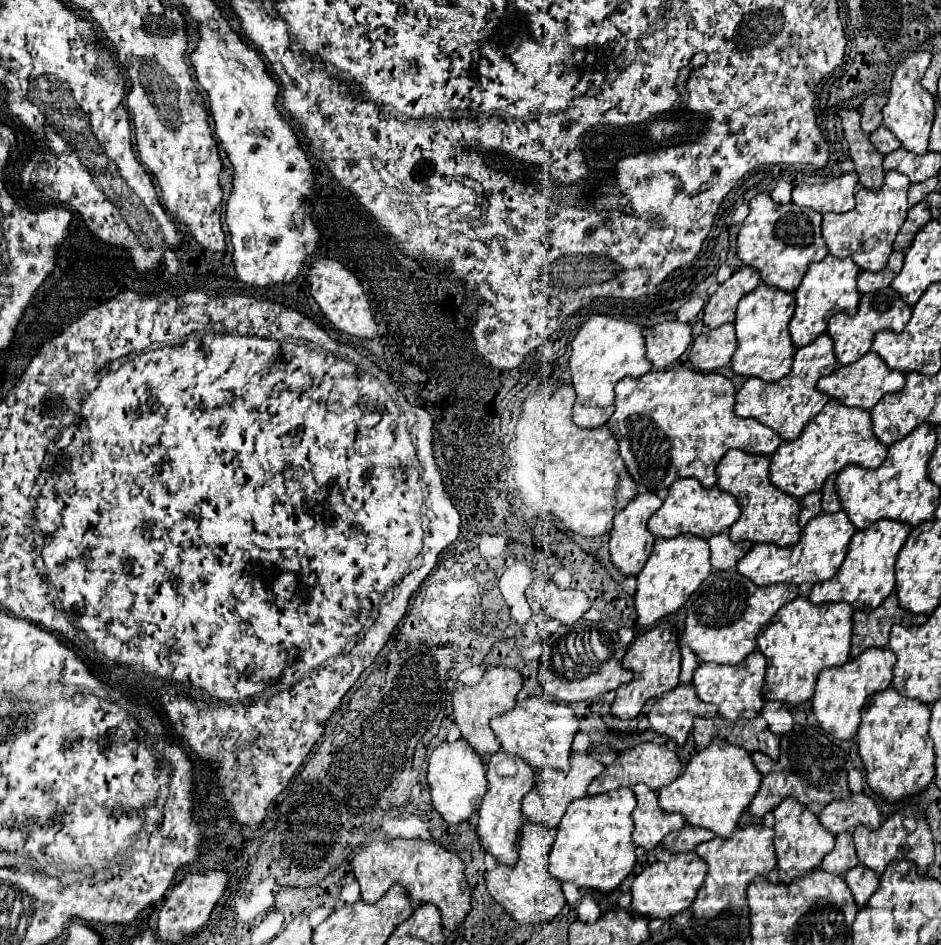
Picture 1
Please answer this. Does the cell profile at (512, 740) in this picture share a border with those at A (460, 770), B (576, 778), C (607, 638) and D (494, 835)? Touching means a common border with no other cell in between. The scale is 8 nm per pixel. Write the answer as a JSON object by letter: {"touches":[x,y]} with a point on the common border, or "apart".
{"A":"apart","B":{"touches":[558,770]},"C":{"touches":[560,702]},"D":{"touches":[520,758]}}

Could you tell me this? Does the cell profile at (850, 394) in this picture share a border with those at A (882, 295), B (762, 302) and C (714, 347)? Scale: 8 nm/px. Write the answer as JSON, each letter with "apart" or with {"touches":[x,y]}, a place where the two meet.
{"A":{"touches":[855,360]},"B":"apart","C":"apart"}

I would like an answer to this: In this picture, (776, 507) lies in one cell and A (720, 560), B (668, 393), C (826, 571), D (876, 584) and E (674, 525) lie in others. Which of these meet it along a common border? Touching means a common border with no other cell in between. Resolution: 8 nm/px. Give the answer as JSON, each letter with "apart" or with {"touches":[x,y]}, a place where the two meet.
{"A":{"touches":[740,541]},"B":{"touches":[734,449]},"C":{"touches":[781,546]},"D":"apart","E":{"touches":[736,502]}}

